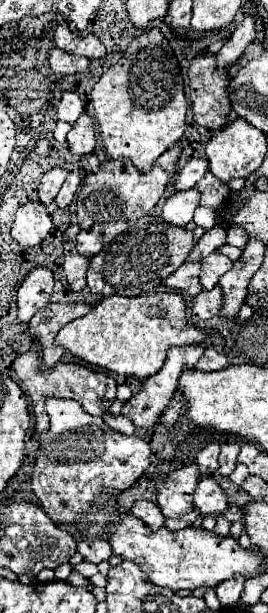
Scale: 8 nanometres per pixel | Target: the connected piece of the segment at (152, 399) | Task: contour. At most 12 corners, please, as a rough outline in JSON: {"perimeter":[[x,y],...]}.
{"perimeter":[[169,348],[157,374],[123,406],[137,428],[149,428],[177,392],[183,366],[205,348]]}

